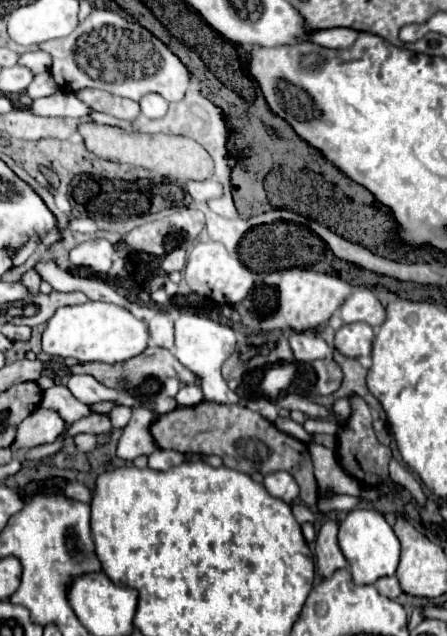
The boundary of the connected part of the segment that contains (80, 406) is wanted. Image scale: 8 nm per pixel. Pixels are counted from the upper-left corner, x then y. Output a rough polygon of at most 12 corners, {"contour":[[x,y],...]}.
{"contour":[[68,387],[44,391],[44,407],[62,415],[66,425],[92,413]]}

